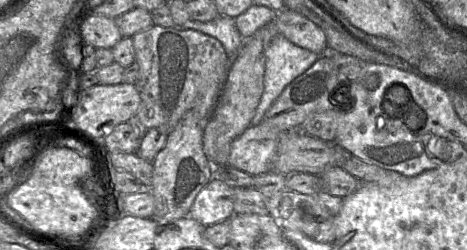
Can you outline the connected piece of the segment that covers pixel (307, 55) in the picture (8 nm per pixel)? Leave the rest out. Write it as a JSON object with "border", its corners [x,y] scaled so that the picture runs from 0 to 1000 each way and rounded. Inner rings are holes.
{"border":[[[604,140],[587,144],[567,196],[565,352],[537,496],[559,492],[570,444],[612,344],[660,280],[683,228]]]}

